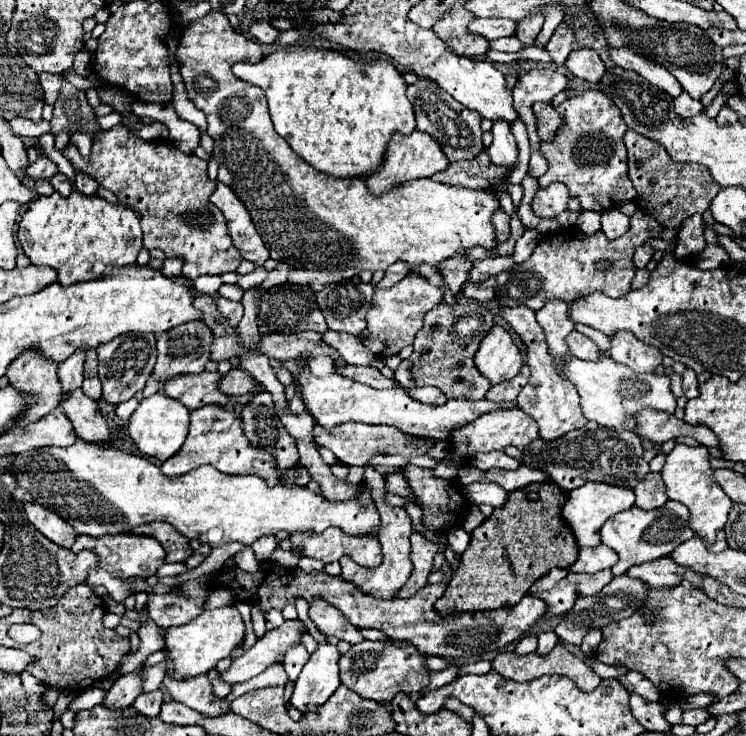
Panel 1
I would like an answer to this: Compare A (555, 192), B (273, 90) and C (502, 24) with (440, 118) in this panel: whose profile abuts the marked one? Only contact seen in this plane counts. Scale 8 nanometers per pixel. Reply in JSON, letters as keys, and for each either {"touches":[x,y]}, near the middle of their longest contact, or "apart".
{"A":"apart","B":{"touches":[412,106]},"C":"apart"}

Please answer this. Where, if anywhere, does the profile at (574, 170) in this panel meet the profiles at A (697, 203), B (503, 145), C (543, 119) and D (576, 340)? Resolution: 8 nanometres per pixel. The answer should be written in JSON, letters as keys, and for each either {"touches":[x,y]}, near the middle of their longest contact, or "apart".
{"A":{"touches":[627,165]},"B":"apart","C":{"touches":[560,128]},"D":"apart"}

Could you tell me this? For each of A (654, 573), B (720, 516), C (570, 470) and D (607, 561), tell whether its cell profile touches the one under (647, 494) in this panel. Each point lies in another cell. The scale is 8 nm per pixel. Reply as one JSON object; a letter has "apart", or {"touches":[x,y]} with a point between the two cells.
{"A":"apart","B":{"touches":[664,485]},"C":{"touches":[640,480]},"D":"apart"}

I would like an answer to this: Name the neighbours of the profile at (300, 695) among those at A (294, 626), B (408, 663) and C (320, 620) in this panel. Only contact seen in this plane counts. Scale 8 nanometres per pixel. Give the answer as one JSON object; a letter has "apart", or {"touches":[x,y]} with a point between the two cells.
{"A":{"touches":[304,624]},"B":{"touches":[339,669]},"C":{"touches":[314,623]}}

